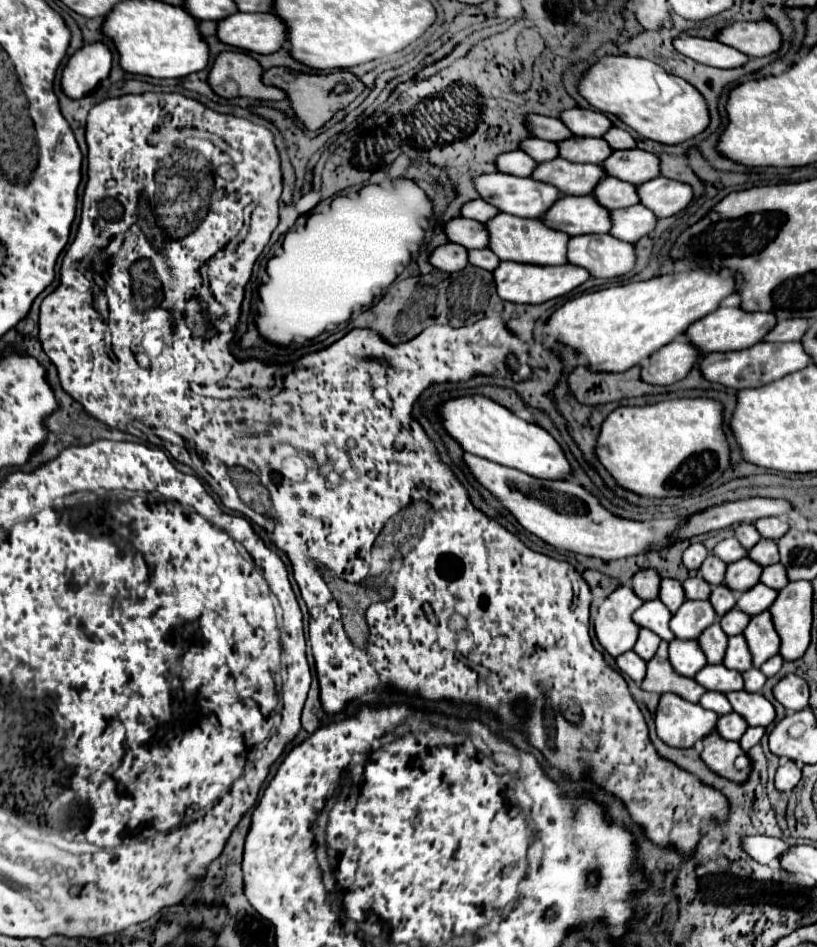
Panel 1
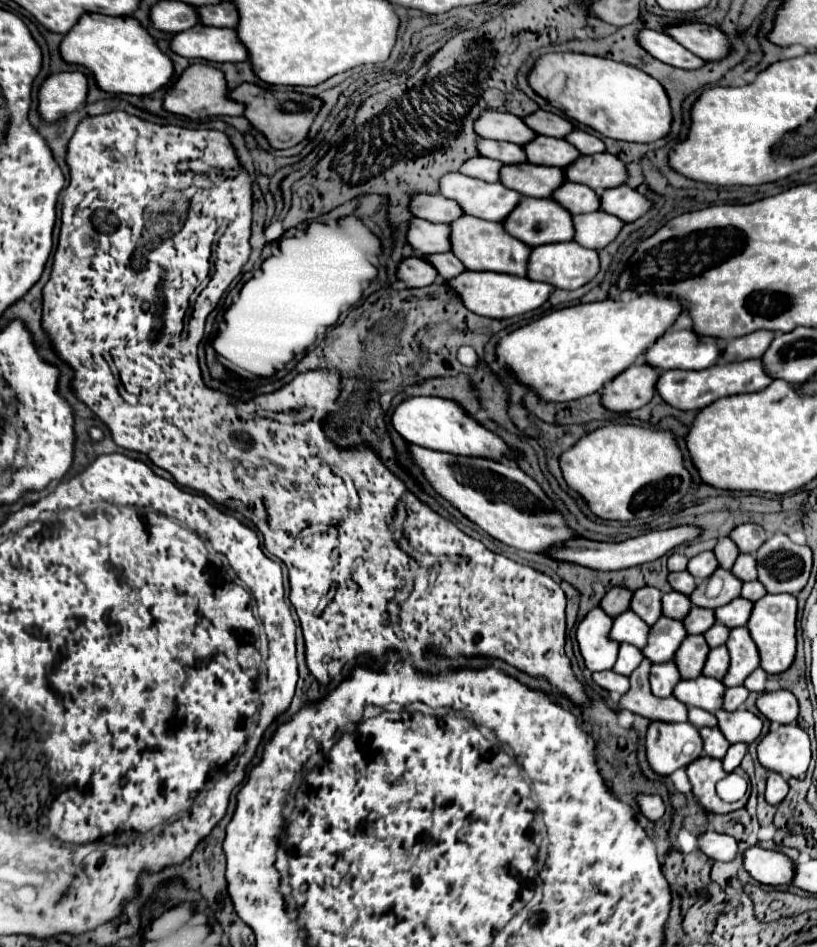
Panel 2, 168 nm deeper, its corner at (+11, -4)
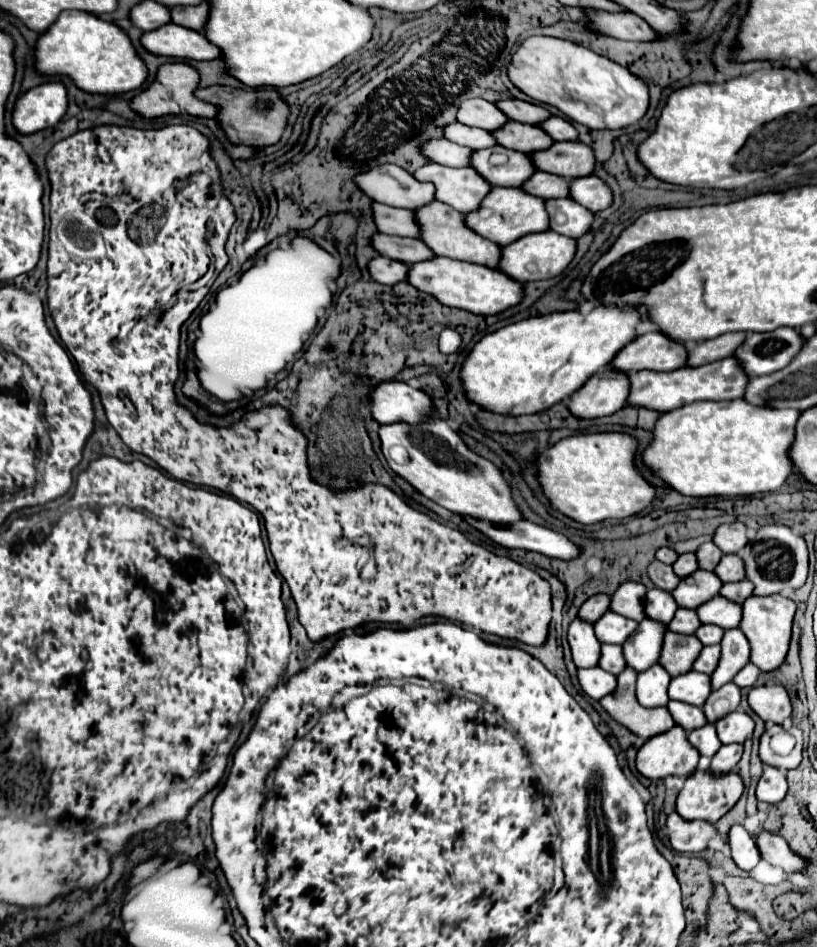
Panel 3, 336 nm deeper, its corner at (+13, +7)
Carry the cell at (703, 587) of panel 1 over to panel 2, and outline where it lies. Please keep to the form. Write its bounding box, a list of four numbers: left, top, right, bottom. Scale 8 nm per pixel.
[663,592,691,620]

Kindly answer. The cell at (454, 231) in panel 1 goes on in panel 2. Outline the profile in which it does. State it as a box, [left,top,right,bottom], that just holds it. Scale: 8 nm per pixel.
[407,218,451,254]

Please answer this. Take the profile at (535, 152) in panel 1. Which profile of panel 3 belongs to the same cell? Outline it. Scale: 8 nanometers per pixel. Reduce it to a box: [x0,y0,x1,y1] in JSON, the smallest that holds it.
[445,123,497,151]

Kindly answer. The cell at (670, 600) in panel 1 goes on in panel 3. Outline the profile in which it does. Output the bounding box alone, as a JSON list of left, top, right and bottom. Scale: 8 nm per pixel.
[611,581,647,621]

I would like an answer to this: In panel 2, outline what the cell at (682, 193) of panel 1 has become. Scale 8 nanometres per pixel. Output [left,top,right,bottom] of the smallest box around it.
[601,184,651,222]

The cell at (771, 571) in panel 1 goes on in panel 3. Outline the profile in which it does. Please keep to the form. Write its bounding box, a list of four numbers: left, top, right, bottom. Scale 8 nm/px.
[719,579,753,603]

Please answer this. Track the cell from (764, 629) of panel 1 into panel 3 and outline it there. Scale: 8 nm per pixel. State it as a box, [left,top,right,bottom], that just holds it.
[711,629,751,689]

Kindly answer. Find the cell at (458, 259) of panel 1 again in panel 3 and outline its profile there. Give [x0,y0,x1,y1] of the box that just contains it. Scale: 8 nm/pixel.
[369,255,409,285]

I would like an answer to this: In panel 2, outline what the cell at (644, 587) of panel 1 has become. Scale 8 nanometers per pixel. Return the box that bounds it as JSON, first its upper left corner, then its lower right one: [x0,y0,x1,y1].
[599,586,633,618]

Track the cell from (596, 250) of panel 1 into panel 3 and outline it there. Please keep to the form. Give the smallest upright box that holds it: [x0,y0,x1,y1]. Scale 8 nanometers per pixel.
[499,231,577,283]

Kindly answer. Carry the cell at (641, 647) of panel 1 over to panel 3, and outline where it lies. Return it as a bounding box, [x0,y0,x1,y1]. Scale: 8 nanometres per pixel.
[599,645,625,675]

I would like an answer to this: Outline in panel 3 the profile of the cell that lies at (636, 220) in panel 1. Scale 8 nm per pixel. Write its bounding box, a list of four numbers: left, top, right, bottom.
[545,199,595,239]

